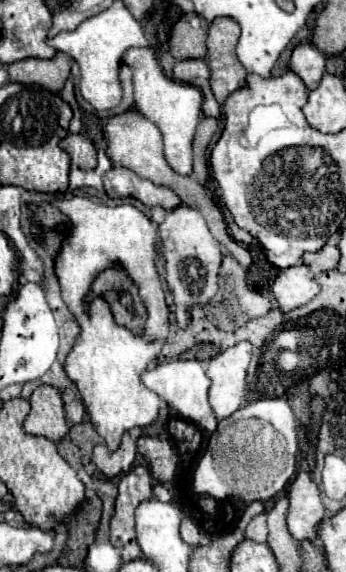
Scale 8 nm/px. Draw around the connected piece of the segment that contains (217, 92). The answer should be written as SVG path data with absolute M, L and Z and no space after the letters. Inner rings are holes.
M216 18L208 30L208 66L212 72L210 84L216 100L224 100L246 86L246 70L236 58L236 44L240 38L240 26L232 18Z

